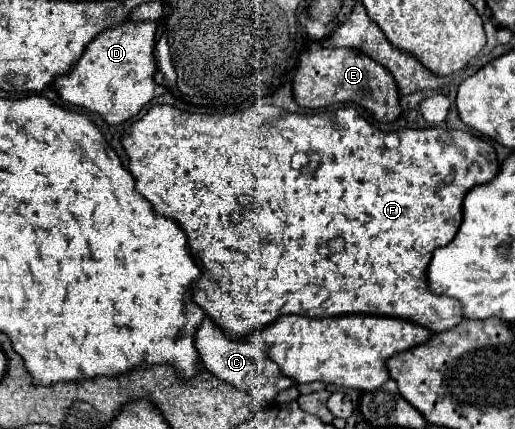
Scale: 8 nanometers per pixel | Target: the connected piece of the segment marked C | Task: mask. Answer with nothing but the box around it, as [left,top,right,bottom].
[195,317,295,407]

